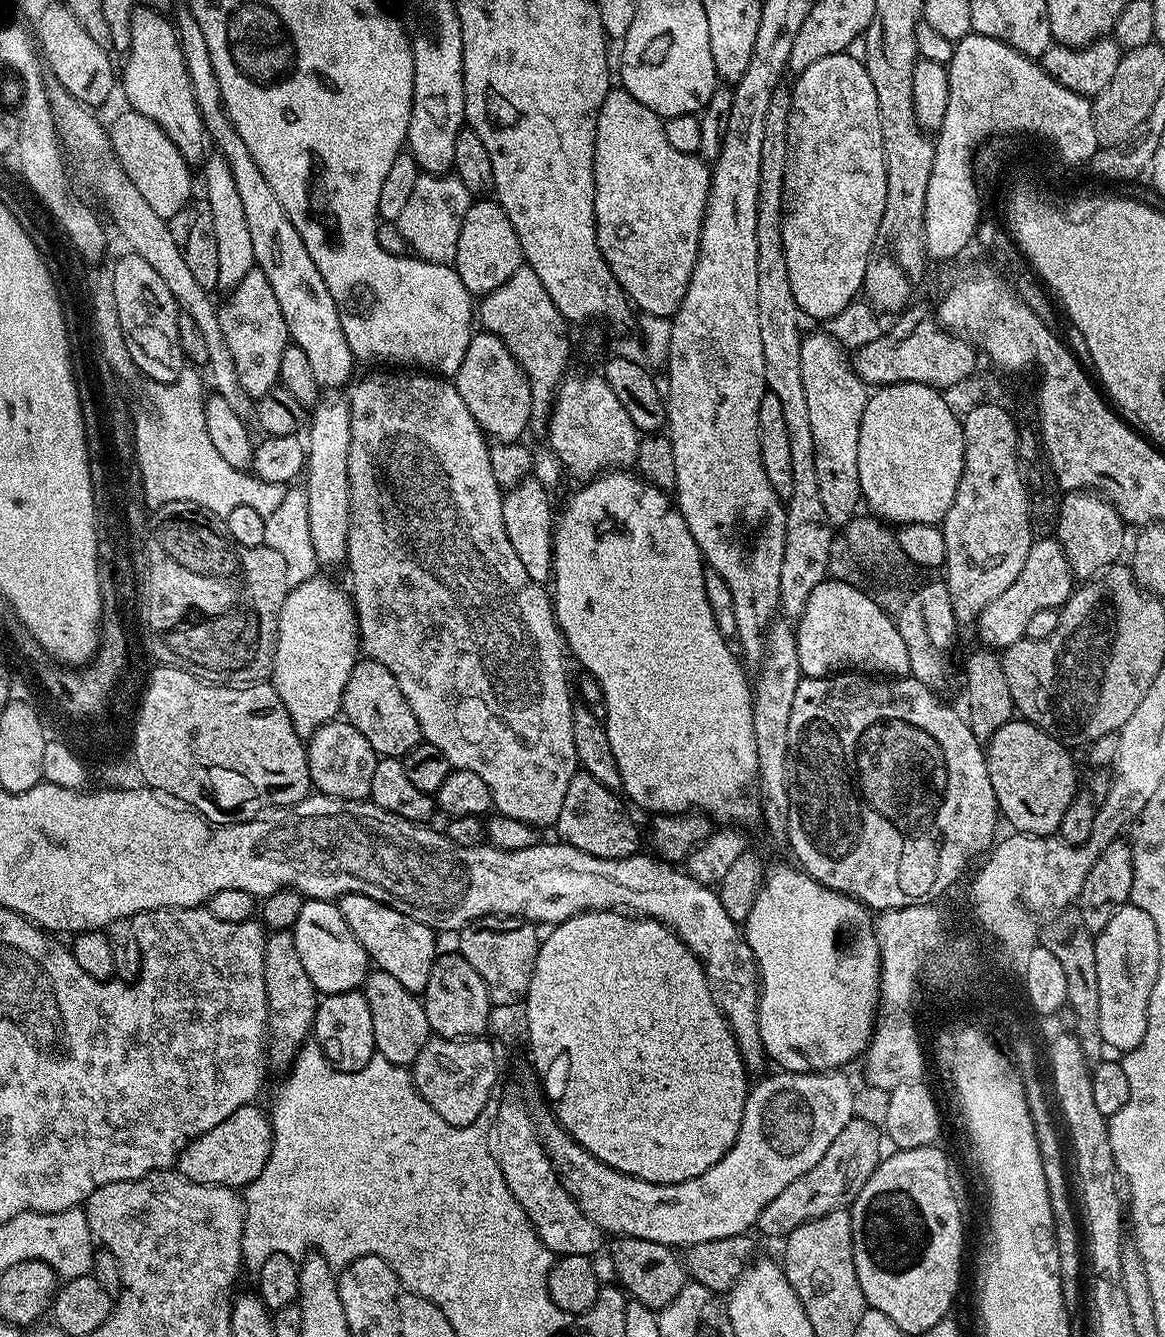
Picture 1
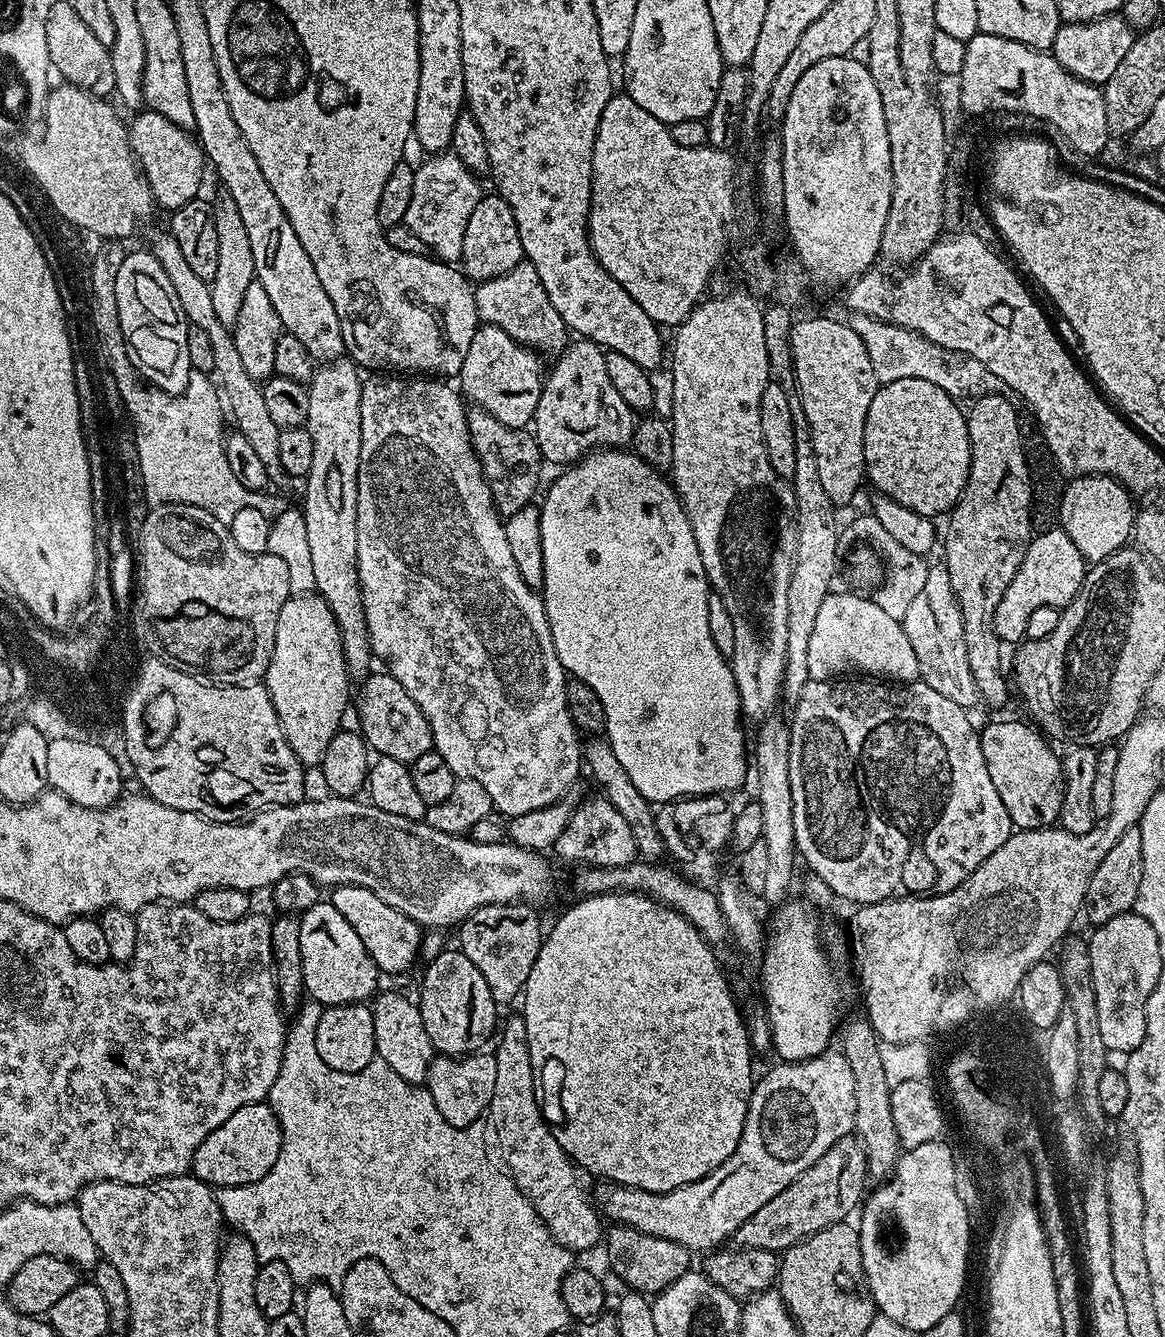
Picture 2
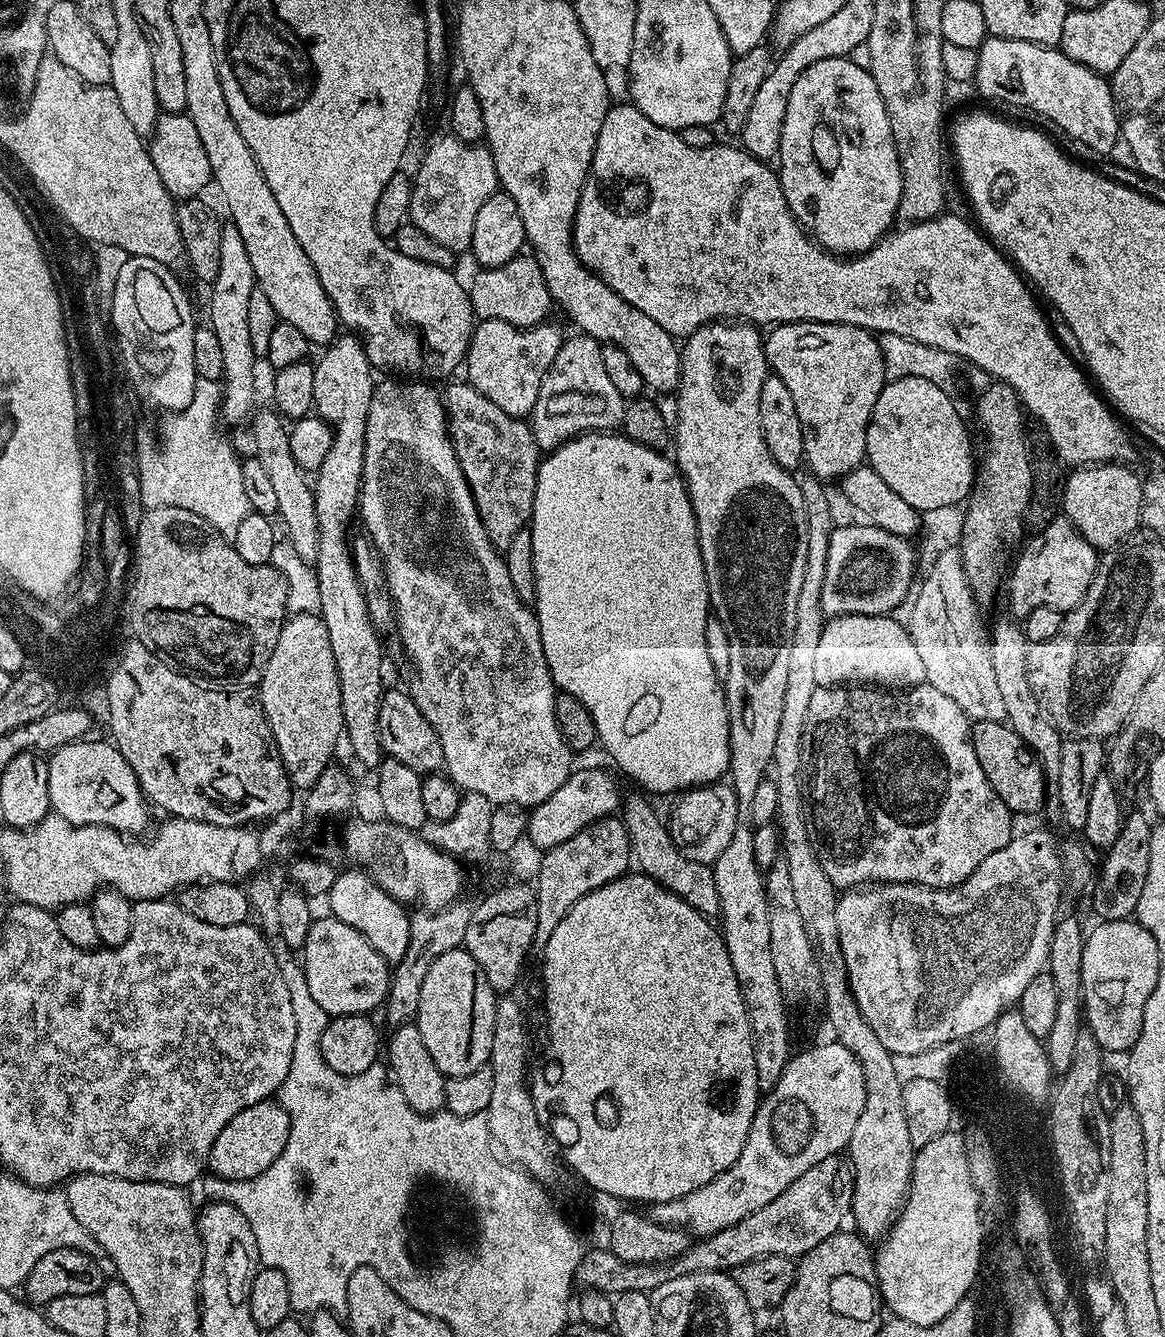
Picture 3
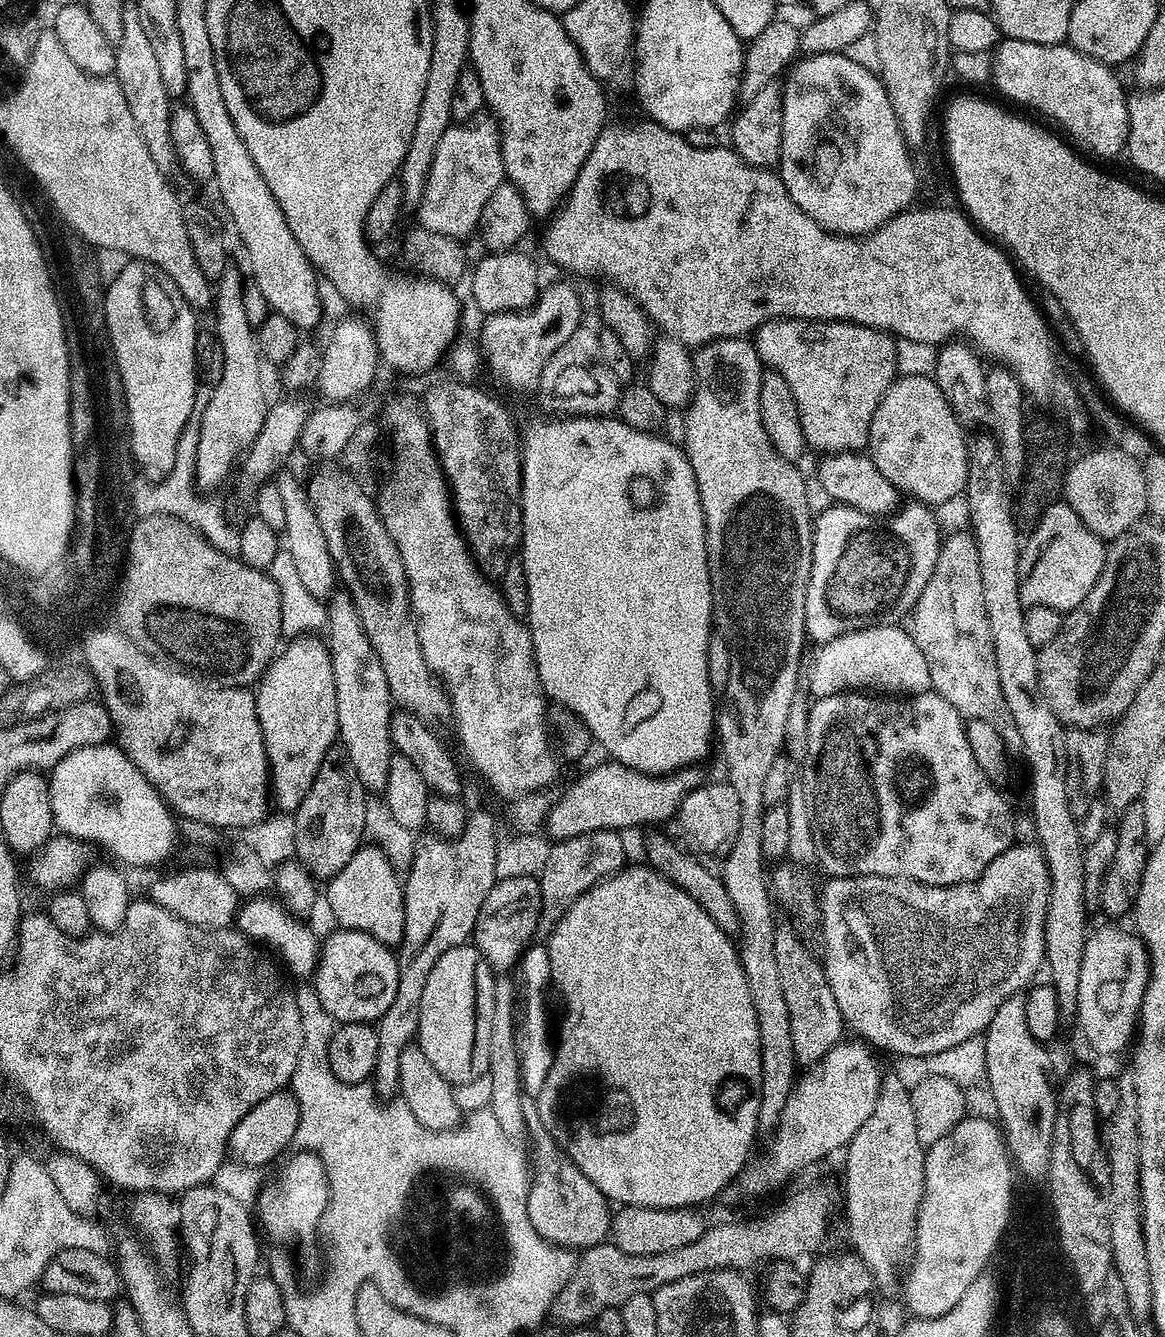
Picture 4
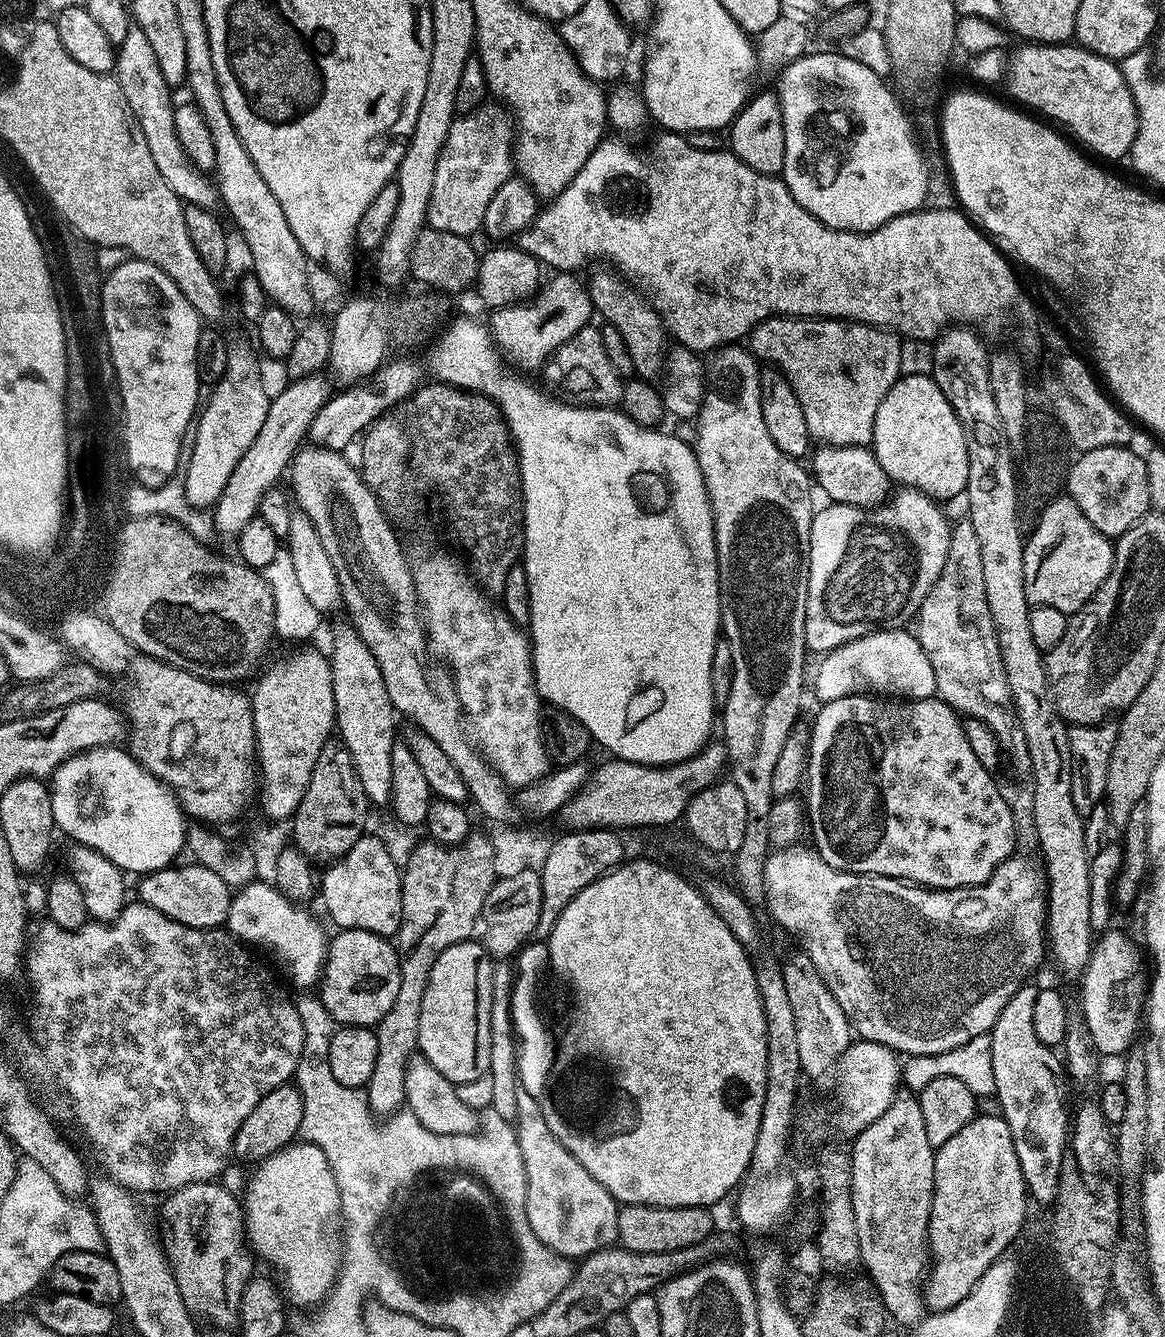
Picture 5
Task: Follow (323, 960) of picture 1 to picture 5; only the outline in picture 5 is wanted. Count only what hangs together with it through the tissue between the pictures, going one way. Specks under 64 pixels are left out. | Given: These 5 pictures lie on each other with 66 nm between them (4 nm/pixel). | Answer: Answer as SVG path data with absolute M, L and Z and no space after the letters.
M346 928L335 934L326 948L318 998L337 1025L372 1028L394 1006L400 981L400 953L391 939L373 932Z

